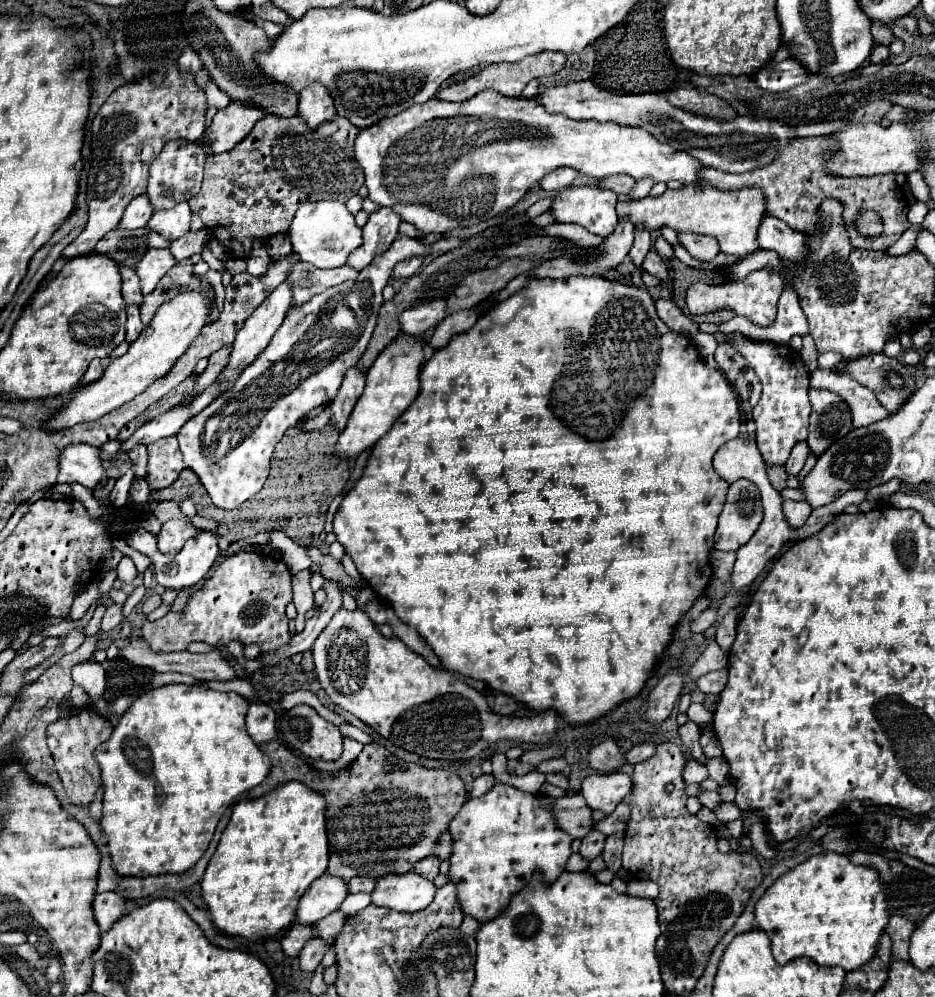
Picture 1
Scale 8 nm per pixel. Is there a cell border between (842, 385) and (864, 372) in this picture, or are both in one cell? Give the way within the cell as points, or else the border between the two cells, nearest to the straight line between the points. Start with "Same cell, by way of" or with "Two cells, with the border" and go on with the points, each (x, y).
Two cells, with the border (835, 369), (837, 375), (849, 376), (851, 379), (862, 384), (862, 386), (870, 388), (878, 402), (891, 413)

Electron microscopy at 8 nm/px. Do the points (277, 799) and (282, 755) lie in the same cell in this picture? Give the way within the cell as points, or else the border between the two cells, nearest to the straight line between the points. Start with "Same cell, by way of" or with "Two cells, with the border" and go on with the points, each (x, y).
Two cells, with the border (242, 798), (259, 798), (270, 793), (275, 787), (288, 783), (290, 780), (297, 780), (308, 788), (320, 792), (328, 801), (326, 826), (331, 854)

